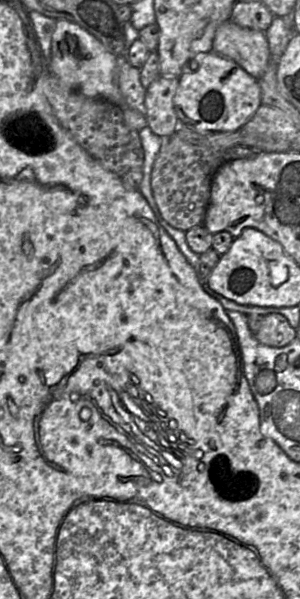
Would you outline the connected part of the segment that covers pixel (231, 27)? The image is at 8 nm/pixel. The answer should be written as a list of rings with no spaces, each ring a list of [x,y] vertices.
[[[231,20],[224,21],[216,29],[213,51],[233,60],[257,80],[271,61],[265,32],[241,27]]]

